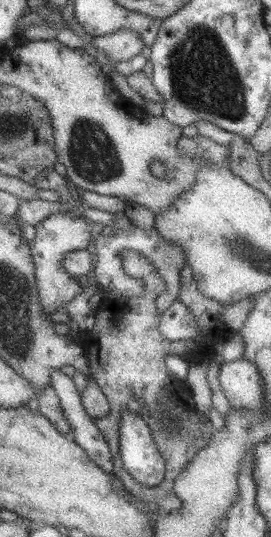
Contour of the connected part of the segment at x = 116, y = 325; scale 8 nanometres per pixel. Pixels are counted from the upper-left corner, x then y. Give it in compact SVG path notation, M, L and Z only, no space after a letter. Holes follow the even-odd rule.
M188 265L182 268L180 290L178 300L188 306L194 314L198 335L196 339L187 341L169 341L164 339L158 330L160 315L155 306L155 298L146 298L148 304L144 304L144 291L141 295L117 299L118 292L112 290L103 292L99 305L94 310L94 326L80 335L80 342L84 350L84 356L90 366L91 378L100 387L109 403L108 418L114 418L116 424L98 424L98 419L93 423L99 428L100 434L108 436L106 440L112 457L113 473L116 479L122 482L126 492L136 500L142 501L150 507L156 507L161 514L172 514L180 509L182 501L174 495L174 479L184 469L186 463L200 450L210 438L214 428L206 421L198 411L190 408L191 394L189 388L184 386L184 379L174 376L164 364L164 356L172 354L183 358L187 363L194 360L209 361L209 351L221 340L227 339L232 332L225 323L220 321L221 303L206 298L198 292L192 270ZM122 410L138 414L146 426L150 428L150 434L154 438L154 444L161 454L164 465L164 477L158 485L152 488L133 484L130 474L122 470L120 453L118 452L118 422Z

